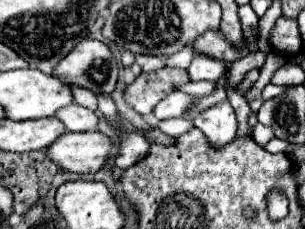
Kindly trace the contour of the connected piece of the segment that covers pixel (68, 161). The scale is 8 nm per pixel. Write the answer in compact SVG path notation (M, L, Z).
M100 131L64 133L46 155L64 171L96 173L106 165L112 147L112 139Z

